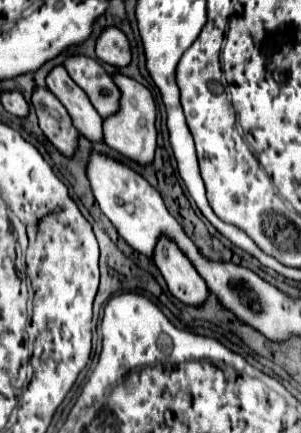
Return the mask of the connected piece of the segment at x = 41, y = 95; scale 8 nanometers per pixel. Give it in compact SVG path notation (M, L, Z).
M35 88L33 106L45 138L67 158L73 158L79 146L79 132L71 124L65 106L45 88Z

